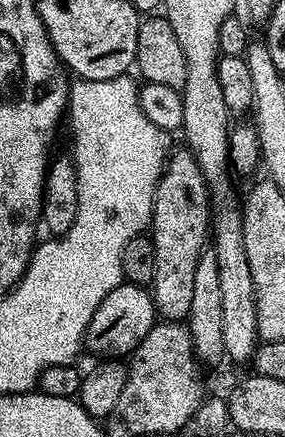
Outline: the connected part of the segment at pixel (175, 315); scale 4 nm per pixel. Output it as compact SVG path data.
M188 149L171 150L166 170L162 172L158 188L154 194L154 217L152 220L152 238L156 249L156 273L152 284L154 310L163 320L182 321L192 309L192 276L196 273L196 261L200 261L203 251L208 247L208 236L212 231L212 208L210 193L200 173L196 157Z

